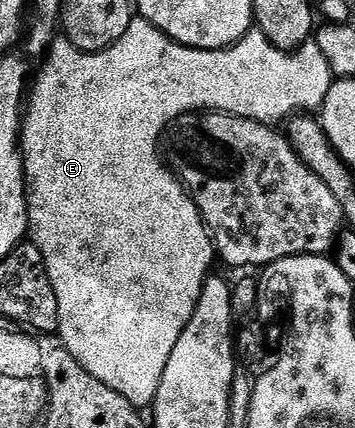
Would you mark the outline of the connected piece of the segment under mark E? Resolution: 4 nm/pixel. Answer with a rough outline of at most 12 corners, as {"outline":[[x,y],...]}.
{"outline":[[54,40],[23,115],[59,342],[145,409],[215,263],[180,115],[325,104],[316,41]]}

